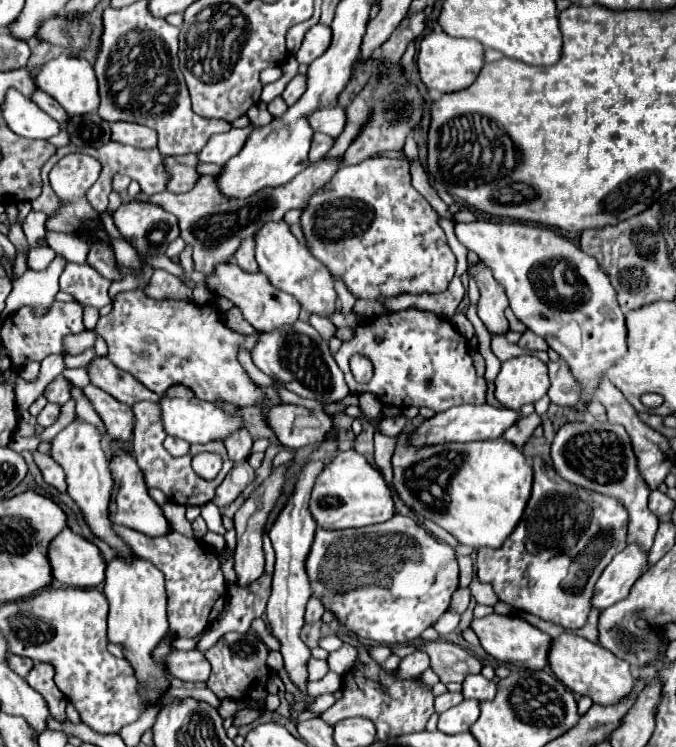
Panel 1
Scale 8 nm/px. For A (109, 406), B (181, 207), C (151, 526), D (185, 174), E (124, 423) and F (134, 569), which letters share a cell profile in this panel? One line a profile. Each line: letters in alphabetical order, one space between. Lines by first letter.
A E
B
C
D
F

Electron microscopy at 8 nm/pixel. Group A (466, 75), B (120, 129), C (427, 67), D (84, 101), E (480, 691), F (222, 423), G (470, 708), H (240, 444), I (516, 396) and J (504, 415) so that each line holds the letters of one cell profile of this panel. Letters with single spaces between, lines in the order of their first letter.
A C
B
D
E
F
G
H
I
J

